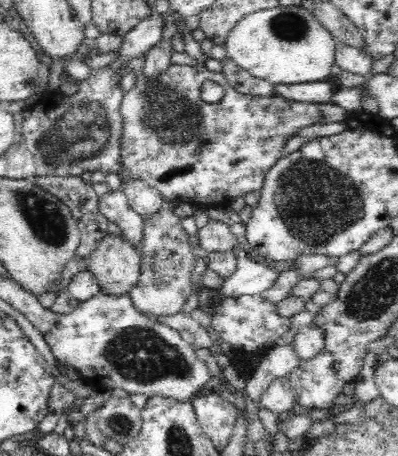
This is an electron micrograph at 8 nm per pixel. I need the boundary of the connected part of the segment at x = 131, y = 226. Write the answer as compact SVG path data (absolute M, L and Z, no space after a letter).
M121 186L117 190L104 195L99 200L100 212L107 220L117 224L122 230L124 240L127 240L132 248L137 251L141 250L144 223L129 207Z

